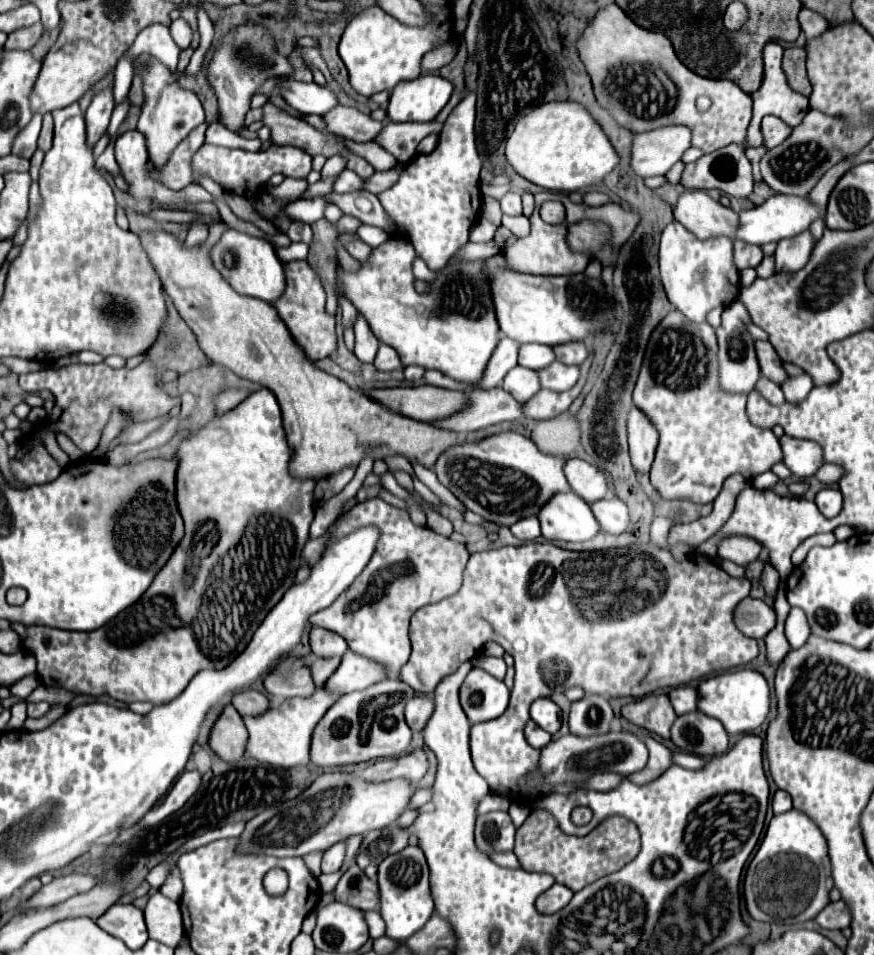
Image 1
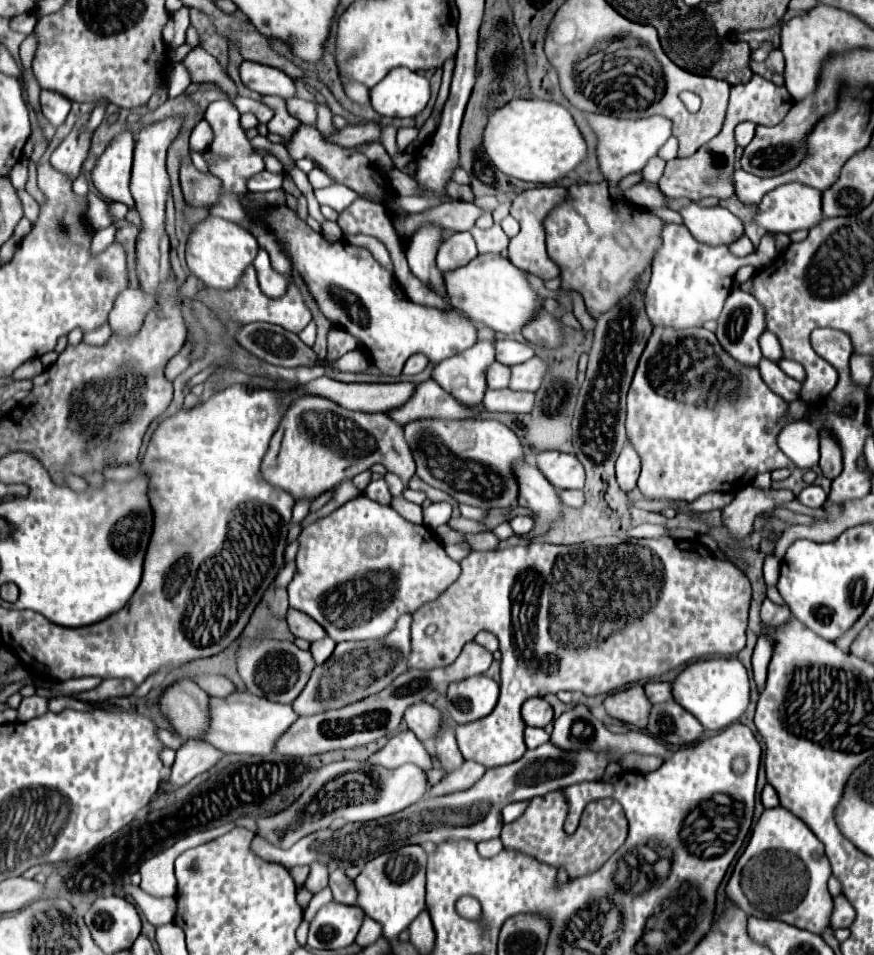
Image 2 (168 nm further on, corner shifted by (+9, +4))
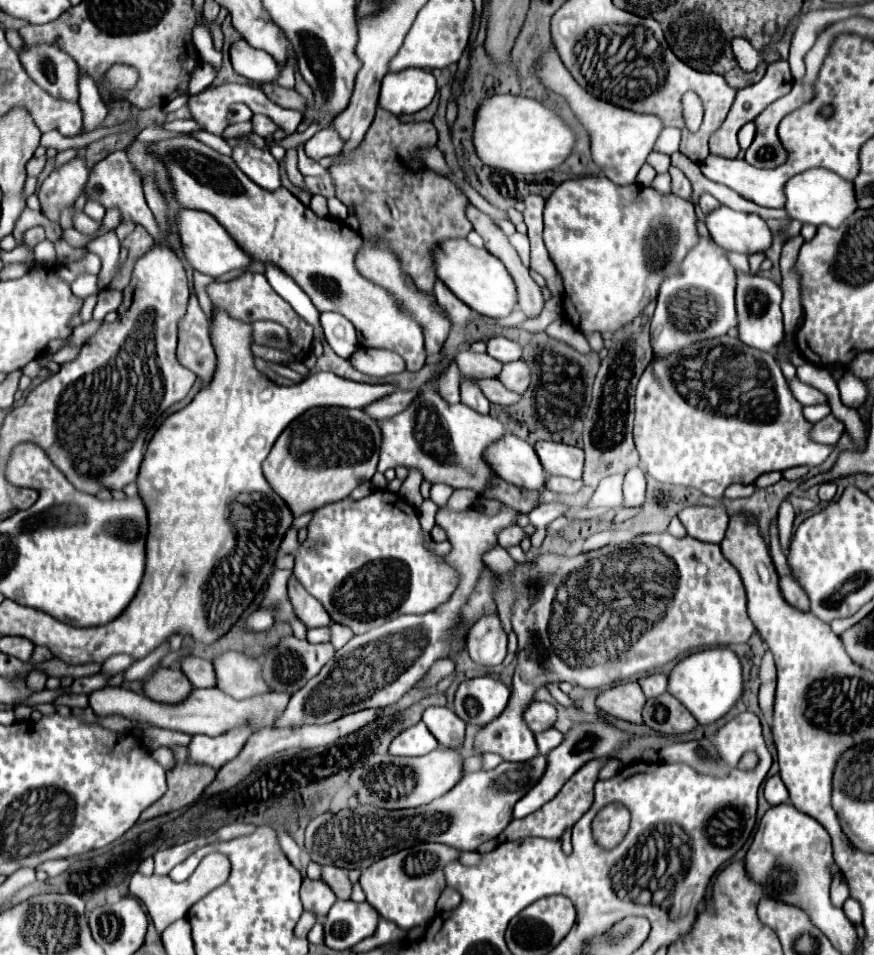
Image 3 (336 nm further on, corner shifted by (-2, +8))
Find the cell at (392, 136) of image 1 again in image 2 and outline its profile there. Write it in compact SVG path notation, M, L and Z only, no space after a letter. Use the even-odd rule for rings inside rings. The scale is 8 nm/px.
M365 124L365 126L345 126L329 136L325 136L329 142L341 146L341 148L355 148L365 142L377 142L379 140L379 126L377 124Z

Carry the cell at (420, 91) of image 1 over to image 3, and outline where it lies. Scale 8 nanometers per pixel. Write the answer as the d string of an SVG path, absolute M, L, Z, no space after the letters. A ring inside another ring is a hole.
M406 68L396 74L386 74L378 104L392 114L416 114L426 108L436 96L436 78L422 68Z

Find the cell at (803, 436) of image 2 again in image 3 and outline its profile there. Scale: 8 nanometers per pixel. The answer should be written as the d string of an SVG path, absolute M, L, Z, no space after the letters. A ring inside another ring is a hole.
M826 416L824 420L816 422L810 430L810 438L818 444L836 444L838 438L844 432L844 424L840 420L836 420L834 416Z

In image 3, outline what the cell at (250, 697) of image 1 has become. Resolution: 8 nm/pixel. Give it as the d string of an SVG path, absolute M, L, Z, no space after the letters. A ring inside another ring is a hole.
M188 656L182 660L182 672L194 684L194 688L214 688L216 686L216 672L212 662Z

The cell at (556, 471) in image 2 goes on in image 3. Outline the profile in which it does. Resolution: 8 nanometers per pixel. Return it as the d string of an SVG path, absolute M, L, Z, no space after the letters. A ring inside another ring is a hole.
M538 442L534 446L544 470L552 476L566 476L580 480L584 472L584 452L582 448L558 444L558 442Z

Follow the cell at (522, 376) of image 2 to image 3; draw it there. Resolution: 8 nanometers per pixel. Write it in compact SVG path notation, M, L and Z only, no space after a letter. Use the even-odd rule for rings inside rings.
M516 360L516 362L508 362L504 366L504 372L500 372L498 380L502 384L506 384L508 390L520 392L524 394L532 382L532 368L524 362L524 360Z

